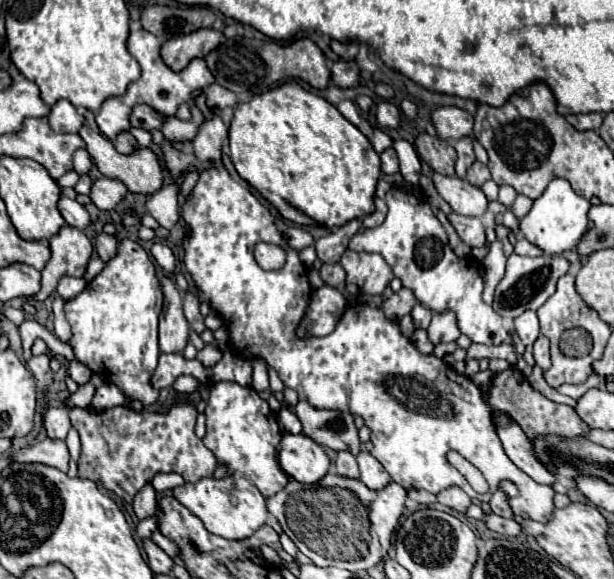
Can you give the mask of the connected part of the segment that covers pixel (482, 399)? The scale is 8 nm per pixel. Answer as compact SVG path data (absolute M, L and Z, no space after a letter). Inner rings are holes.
M216 165L206 169L196 187L192 189L190 199L184 205L182 217L186 221L188 233L182 239L182 247L186 253L186 269L192 275L194 285L198 287L200 295L208 297L212 309L222 315L230 341L234 345L234 335L240 335L240 341L244 343L244 357L262 357L268 359L268 365L274 365L276 373L280 375L282 383L310 401L316 409L338 409L348 411L352 415L358 415L364 419L364 425L370 429L370 439L374 443L372 455L382 463L382 467L390 473L390 477L400 483L406 491L410 489L426 489L430 493L440 493L442 489L448 489L452 485L464 489L470 497L478 501L488 501L492 493L498 487L500 479L508 479L518 487L519 495L509 498L510 506L515 515L524 519L532 519L538 523L548 523L554 513L554 491L552 487L540 485L532 481L522 469L518 469L506 455L494 427L494 413L506 413L512 417L528 437L540 439L546 435L560 435L564 439L574 439L578 435L586 437L590 427L578 417L574 407L558 405L544 397L540 391L536 391L528 379L516 369L510 367L502 373L496 373L492 379L492 385L488 391L482 391L472 379L458 375L454 369L450 369L442 359L438 359L434 353L422 355L412 339L406 339L400 333L398 323L390 321L380 309L368 307L368 305L352 305L348 307L346 315L342 315L336 329L326 337L308 337L298 339L294 329L302 317L302 313L309 304L312 290L308 285L308 267L300 261L298 253L286 245L284 235L278 231L274 223L274 215L268 207L264 207L248 187L240 185L230 177L230 173L224 169L224 165ZM256 243L276 243L286 249L286 263L278 271L264 271L252 251ZM450 449L456 449L460 455L464 455L474 467L478 467L488 485L490 491L486 495L474 493L472 487L466 483L466 479L448 463L446 453Z

